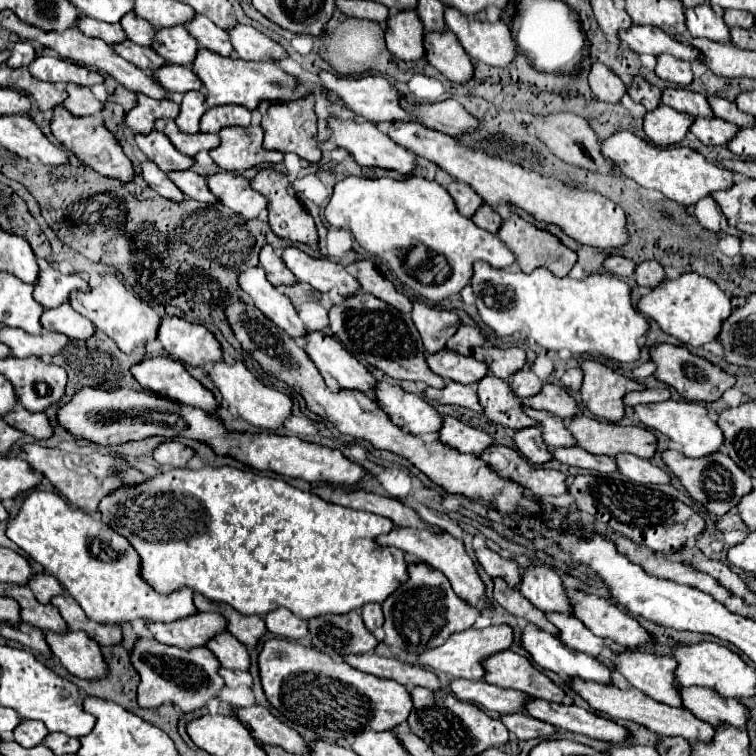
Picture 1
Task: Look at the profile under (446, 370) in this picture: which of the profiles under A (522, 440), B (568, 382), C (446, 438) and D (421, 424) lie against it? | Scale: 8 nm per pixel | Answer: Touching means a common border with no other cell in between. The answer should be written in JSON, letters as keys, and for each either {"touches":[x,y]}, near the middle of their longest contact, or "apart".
{"A":"apart","B":"apart","C":"apart","D":"apart"}

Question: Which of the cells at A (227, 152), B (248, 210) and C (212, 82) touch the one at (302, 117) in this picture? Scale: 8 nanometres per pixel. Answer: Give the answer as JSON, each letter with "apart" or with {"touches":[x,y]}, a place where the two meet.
{"A":{"touches":[263,139]},"B":"apart","C":{"touches":[282,99]}}

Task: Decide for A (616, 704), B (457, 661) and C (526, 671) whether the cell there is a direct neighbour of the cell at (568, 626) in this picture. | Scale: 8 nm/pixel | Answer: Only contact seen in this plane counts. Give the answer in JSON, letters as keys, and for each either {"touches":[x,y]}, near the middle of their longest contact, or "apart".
{"A":"apart","B":"apart","C":"apart"}

